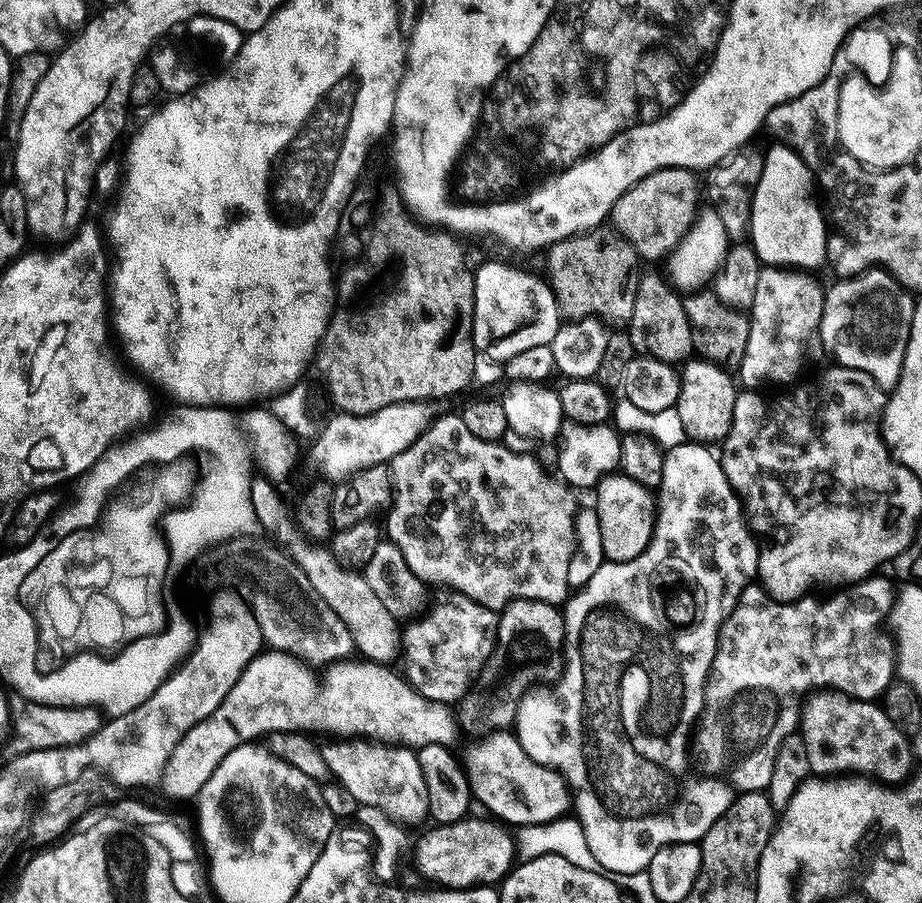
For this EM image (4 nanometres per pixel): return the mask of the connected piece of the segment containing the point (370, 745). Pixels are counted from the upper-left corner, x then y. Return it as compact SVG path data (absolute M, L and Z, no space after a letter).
M340 738L336 744L319 749L323 767L332 771L331 779L356 799L357 805L377 808L402 826L425 819L428 799L416 752L391 742L373 742L368 738Z

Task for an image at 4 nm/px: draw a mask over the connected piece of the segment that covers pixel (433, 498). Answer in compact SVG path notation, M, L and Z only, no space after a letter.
M459 414L435 417L428 429L390 462L387 539L402 550L406 566L425 585L440 584L436 586L466 594L493 610L503 610L516 600L563 605L570 595L570 562L578 552L577 493L559 475L549 472L534 457L515 452L504 442L474 438Z

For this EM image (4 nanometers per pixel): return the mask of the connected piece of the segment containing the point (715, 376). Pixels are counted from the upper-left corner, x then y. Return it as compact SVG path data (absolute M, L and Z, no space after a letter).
M692 358L679 369L680 393L675 408L681 419L687 439L705 446L723 442L728 436L730 422L734 418L734 402L738 384L725 369L708 360Z

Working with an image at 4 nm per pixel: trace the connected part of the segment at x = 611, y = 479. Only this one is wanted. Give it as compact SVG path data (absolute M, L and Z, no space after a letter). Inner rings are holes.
M623 474L604 476L594 489L594 495L604 500L602 527L604 530L605 561L621 564L630 562L646 550L656 526L656 496L653 489L634 482Z

